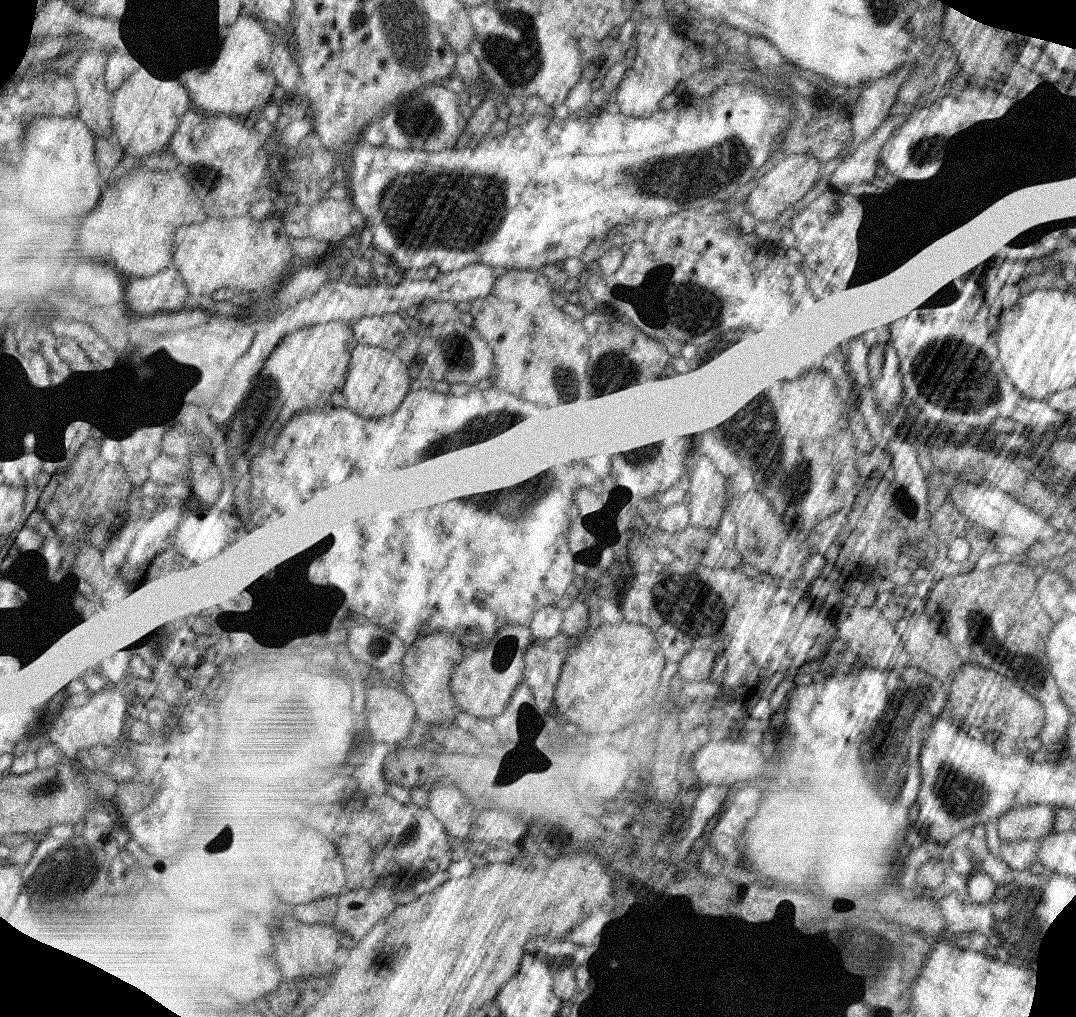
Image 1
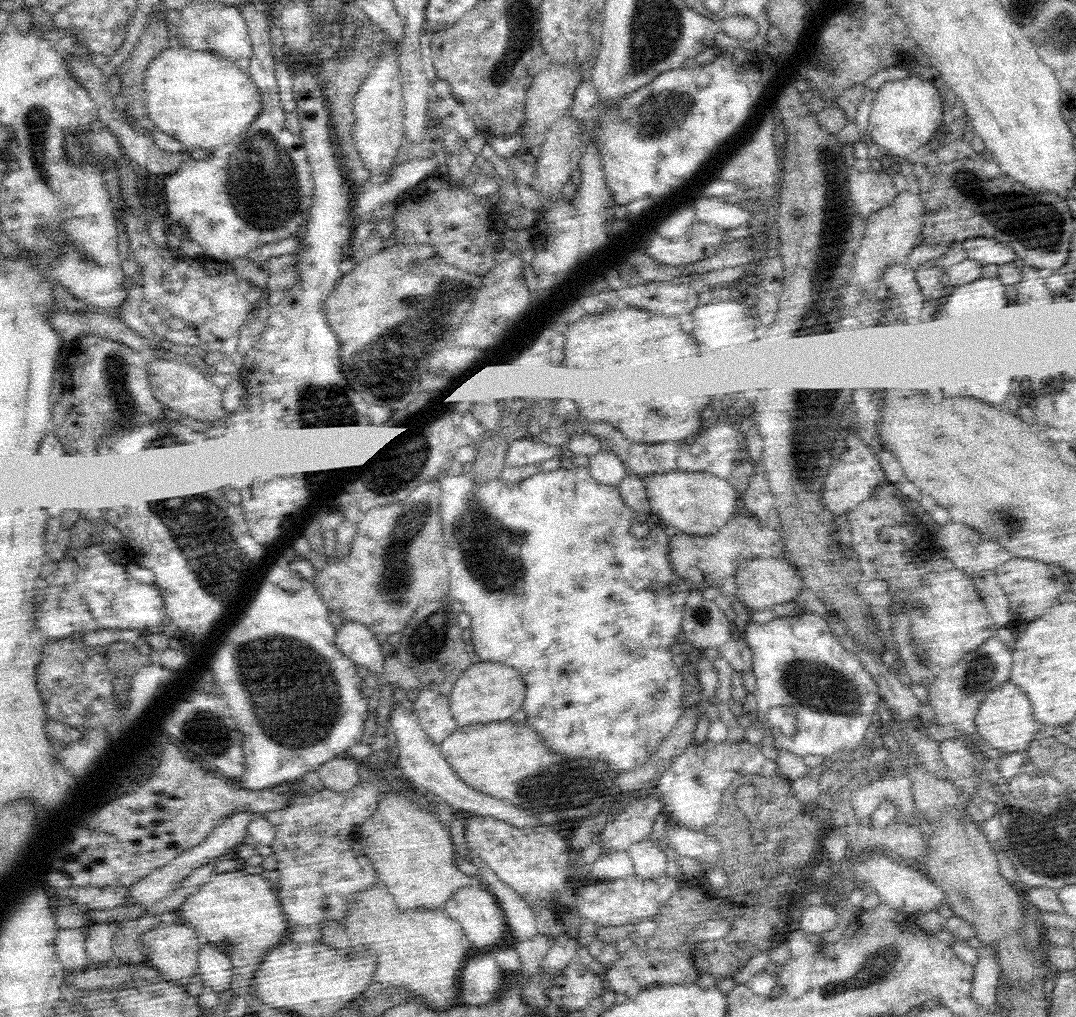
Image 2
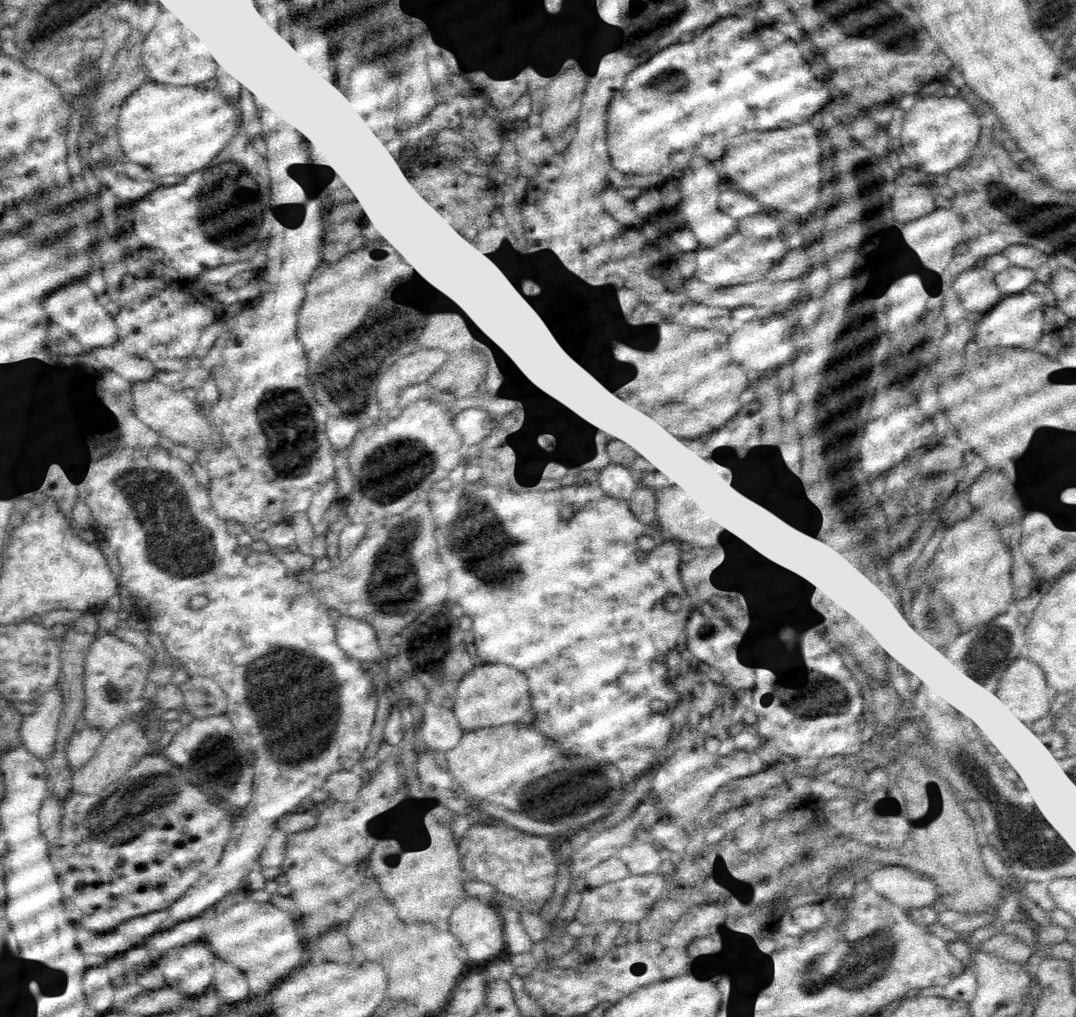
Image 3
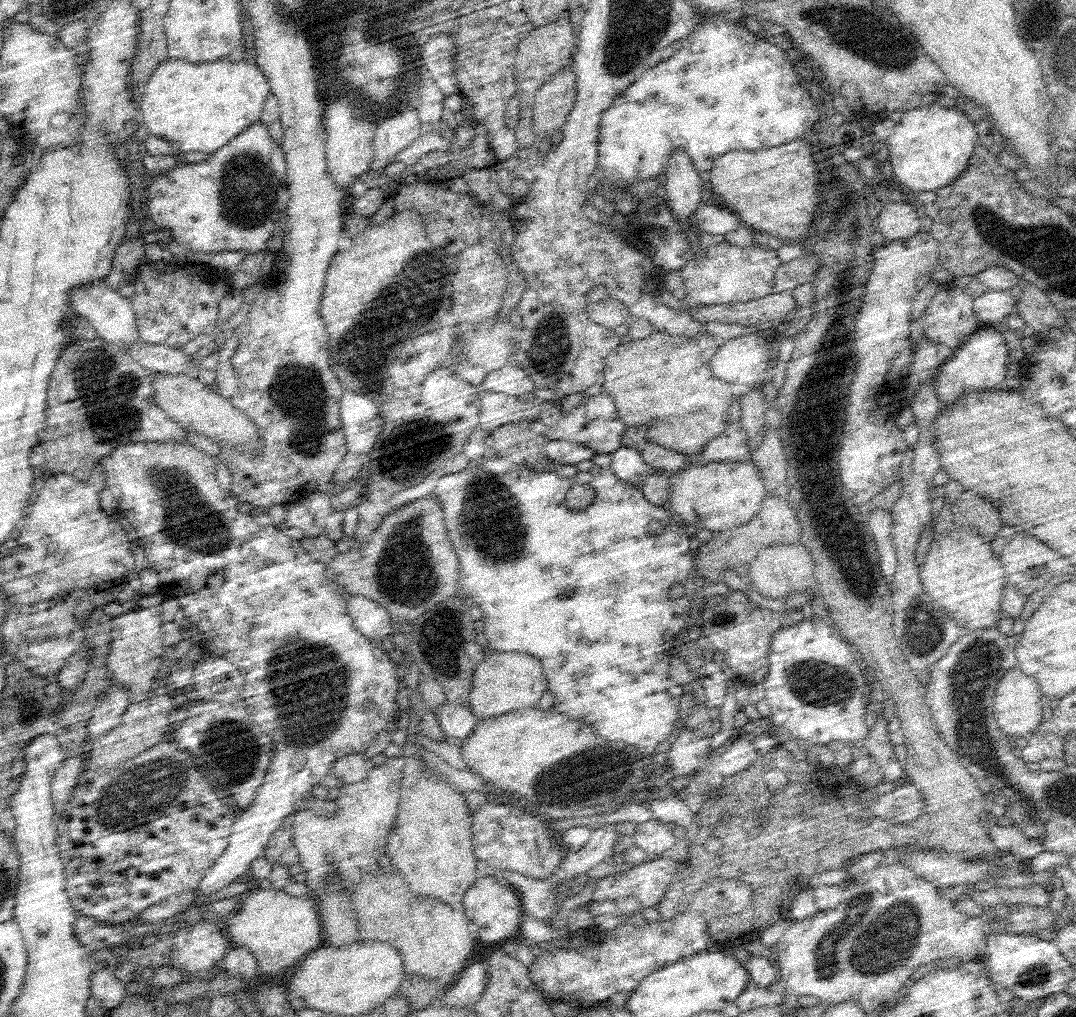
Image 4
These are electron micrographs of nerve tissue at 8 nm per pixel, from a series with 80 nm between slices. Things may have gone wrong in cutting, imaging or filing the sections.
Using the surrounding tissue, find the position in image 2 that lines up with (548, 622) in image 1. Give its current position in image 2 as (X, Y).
(603, 472)

